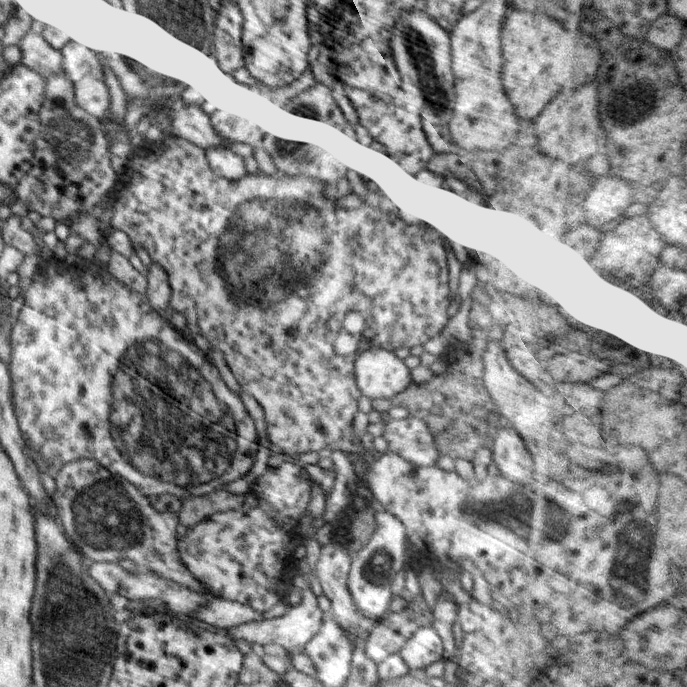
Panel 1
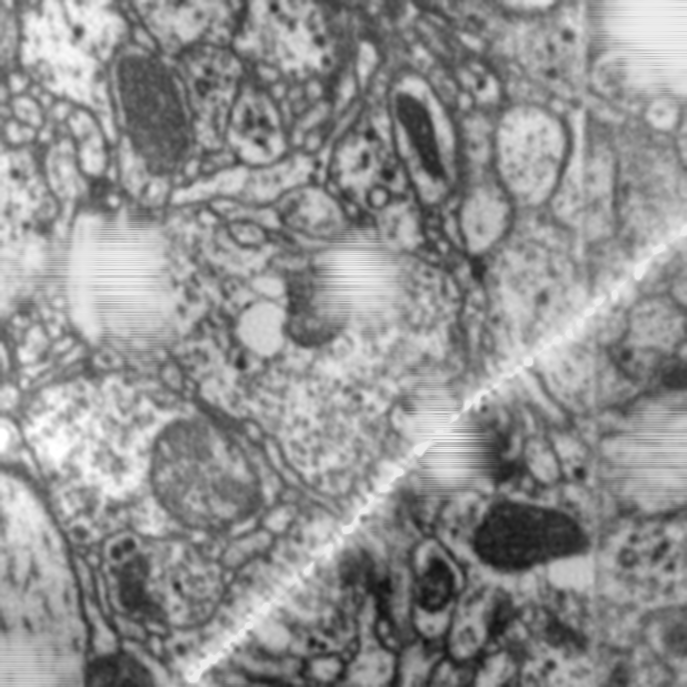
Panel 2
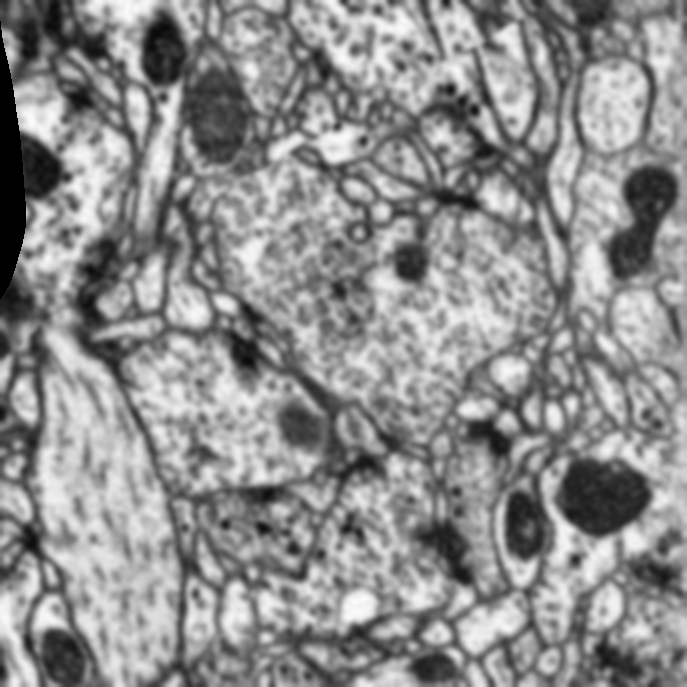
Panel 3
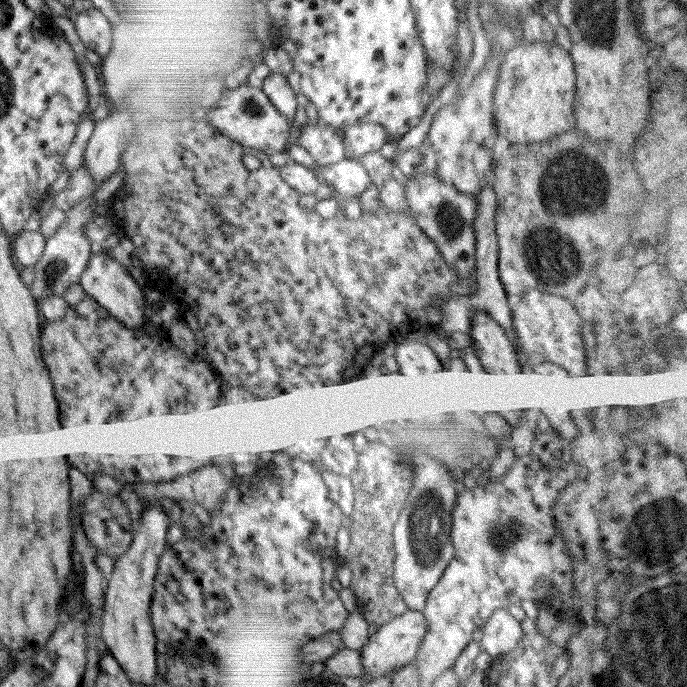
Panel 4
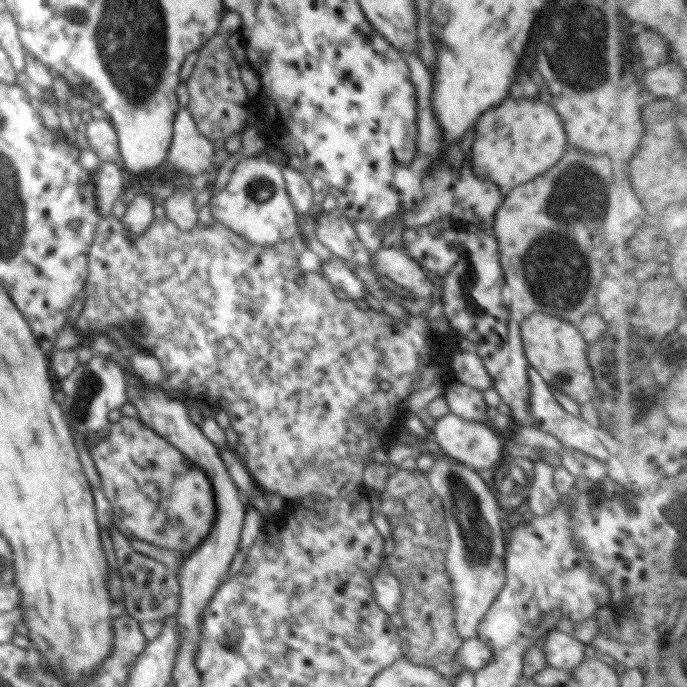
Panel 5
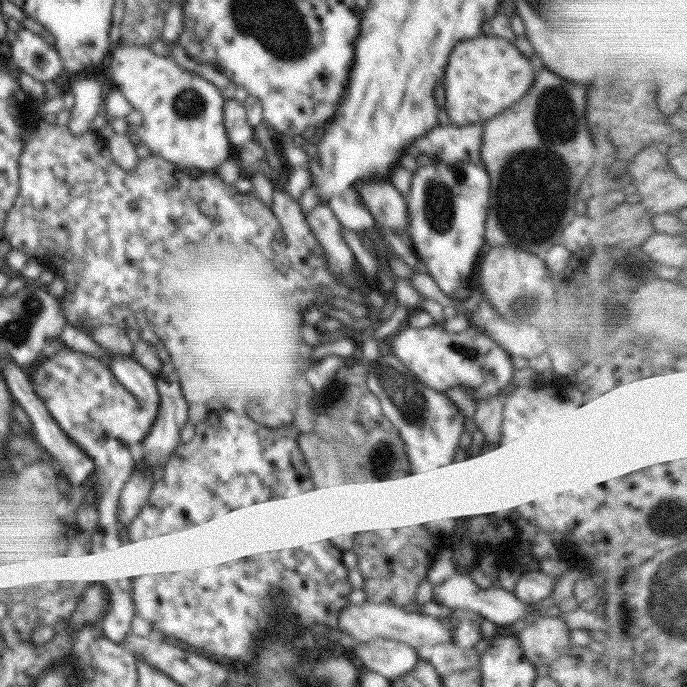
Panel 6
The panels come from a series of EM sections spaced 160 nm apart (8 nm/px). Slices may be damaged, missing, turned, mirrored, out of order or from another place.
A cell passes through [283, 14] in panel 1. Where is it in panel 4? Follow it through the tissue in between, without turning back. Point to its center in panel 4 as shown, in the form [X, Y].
[276, 85]

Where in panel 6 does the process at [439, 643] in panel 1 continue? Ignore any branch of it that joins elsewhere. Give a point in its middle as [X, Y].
[533, 587]

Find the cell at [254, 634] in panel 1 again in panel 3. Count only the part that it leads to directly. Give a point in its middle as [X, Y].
[499, 621]

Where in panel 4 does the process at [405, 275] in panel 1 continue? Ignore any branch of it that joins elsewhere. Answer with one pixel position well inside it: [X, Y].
[280, 292]

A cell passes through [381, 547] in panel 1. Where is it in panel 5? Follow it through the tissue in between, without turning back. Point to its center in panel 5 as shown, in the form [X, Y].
[475, 562]

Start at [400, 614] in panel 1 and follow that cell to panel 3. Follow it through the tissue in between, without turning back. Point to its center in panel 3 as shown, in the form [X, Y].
[523, 650]

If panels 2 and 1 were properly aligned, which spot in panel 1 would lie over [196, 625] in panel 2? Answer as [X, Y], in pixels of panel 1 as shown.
[143, 557]

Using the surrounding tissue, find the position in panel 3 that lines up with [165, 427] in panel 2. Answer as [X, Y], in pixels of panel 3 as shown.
[268, 380]

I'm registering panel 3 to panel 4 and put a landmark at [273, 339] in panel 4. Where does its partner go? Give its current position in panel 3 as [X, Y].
[357, 368]

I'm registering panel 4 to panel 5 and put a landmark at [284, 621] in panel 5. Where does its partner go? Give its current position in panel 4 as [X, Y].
[226, 577]

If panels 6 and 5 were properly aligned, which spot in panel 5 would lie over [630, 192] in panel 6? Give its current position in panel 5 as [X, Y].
[651, 258]

